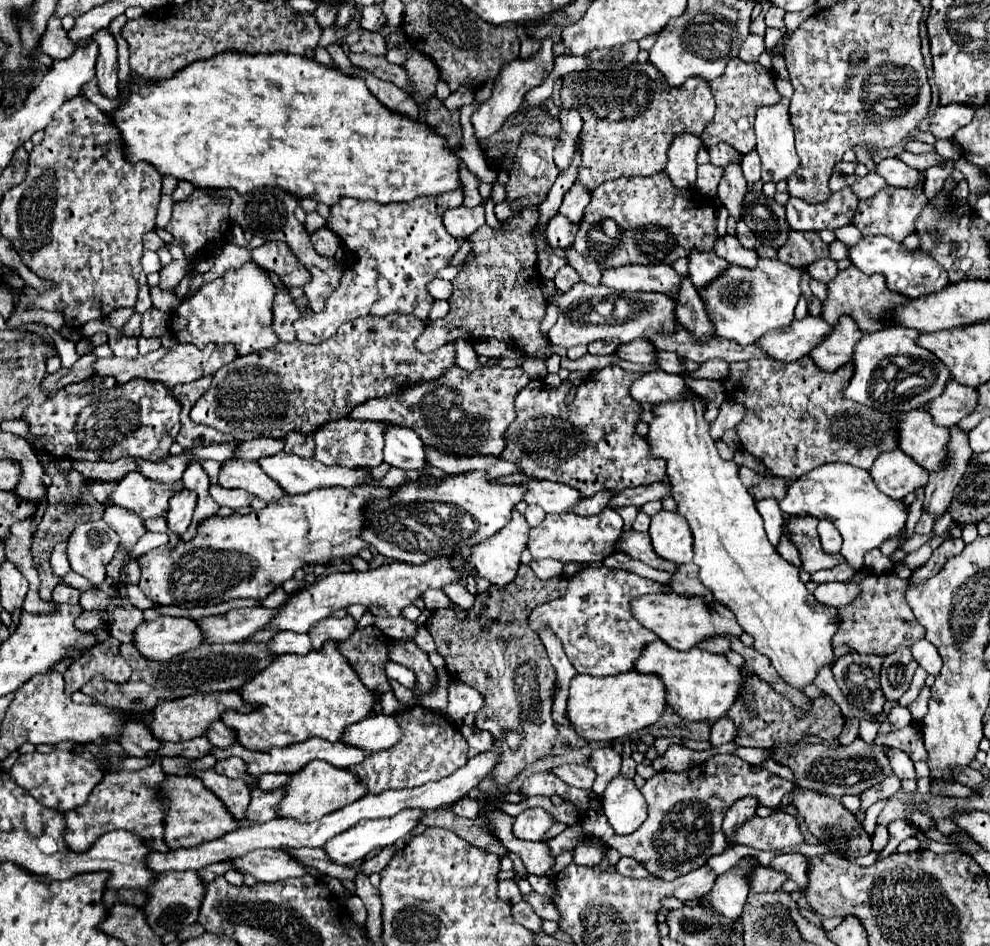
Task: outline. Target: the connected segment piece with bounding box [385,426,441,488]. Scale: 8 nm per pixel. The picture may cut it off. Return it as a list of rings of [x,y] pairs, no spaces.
[[[391,426],[387,430],[385,462],[401,470],[417,470],[421,488],[437,488],[441,484],[439,478],[425,472],[431,466],[425,460],[425,444],[415,432],[411,432],[411,428]]]

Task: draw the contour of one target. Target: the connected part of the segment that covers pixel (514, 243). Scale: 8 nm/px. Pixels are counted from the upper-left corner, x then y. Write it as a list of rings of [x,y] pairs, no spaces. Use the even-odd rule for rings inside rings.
[[[535,206],[525,208],[521,214],[513,216],[513,220],[505,222],[503,230],[491,230],[487,224],[481,226],[479,230],[475,230],[475,236],[469,236],[469,240],[473,242],[473,252],[477,254],[473,262],[469,262],[467,266],[461,268],[461,272],[453,278],[453,294],[449,298],[449,312],[445,318],[429,322],[425,332],[419,336],[417,340],[417,348],[421,352],[433,352],[435,348],[439,348],[441,344],[445,344],[447,340],[479,340],[479,338],[497,338],[503,340],[511,346],[517,346],[519,352],[531,356],[537,350],[545,348],[549,344],[549,338],[545,332],[541,332],[541,322],[545,318],[547,312],[547,300],[539,290],[539,282],[541,276],[537,272],[535,266],[535,242],[531,238],[531,230],[537,224],[539,214]]]

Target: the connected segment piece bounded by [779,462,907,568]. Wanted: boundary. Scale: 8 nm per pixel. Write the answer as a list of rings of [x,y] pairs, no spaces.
[[[823,464],[809,474],[789,484],[787,496],[781,500],[785,514],[811,514],[819,520],[829,520],[843,536],[841,554],[853,568],[863,566],[863,554],[879,548],[889,538],[899,538],[907,522],[907,504],[883,494],[867,470],[849,464]]]

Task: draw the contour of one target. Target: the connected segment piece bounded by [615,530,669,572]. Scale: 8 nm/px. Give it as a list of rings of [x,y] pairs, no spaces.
[[[623,532],[621,538],[617,540],[615,544],[615,550],[623,552],[623,554],[629,554],[631,558],[637,558],[657,570],[667,570],[669,572],[669,562],[665,558],[659,558],[655,556],[655,550],[651,546],[651,540],[649,540],[649,534],[647,532]]]

